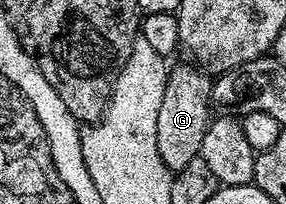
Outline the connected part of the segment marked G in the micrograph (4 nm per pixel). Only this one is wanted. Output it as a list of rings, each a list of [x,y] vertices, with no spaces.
[[[184,63],[170,71],[169,81],[163,90],[163,106],[159,106],[159,123],[155,134],[156,141],[159,142],[159,158],[163,158],[172,173],[183,170],[187,162],[200,157],[203,134],[207,134],[211,123],[210,77],[192,63]]]

